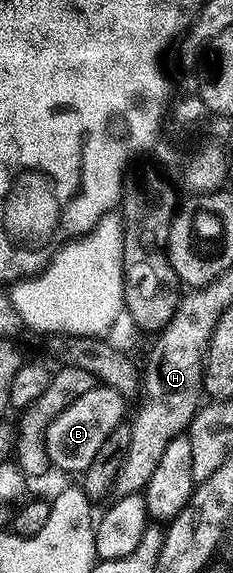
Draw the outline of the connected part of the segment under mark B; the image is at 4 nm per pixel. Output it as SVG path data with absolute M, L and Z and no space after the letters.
M102 385L92 388L77 399L67 411L63 411L62 415L52 421L51 427L45 432L45 446L50 464L69 473L84 474L111 431L124 422L125 401L124 394L117 389Z

